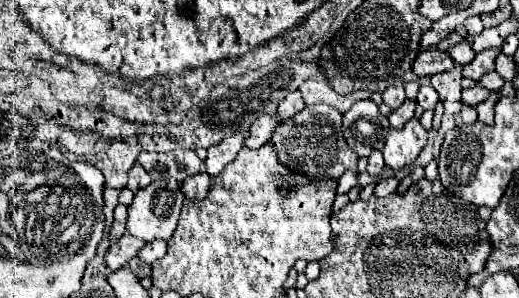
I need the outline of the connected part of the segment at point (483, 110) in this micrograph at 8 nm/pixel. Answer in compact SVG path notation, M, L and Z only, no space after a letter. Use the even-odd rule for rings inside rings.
M491 92L490 96L484 103L480 103L480 105L476 105L476 111L478 111L478 119L480 121L484 121L486 125L488 125L488 121L490 121L490 125L494 123L494 105L498 99L500 99L501 95L498 92Z

